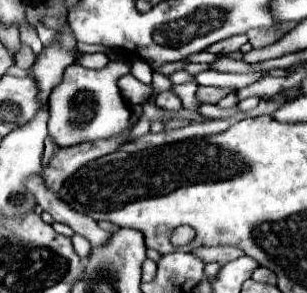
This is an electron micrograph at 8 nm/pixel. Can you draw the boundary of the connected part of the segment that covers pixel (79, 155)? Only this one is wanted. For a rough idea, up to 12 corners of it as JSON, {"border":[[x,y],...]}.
{"border":[[128,132],[60,148],[44,182],[58,192],[66,178],[122,146]]}

